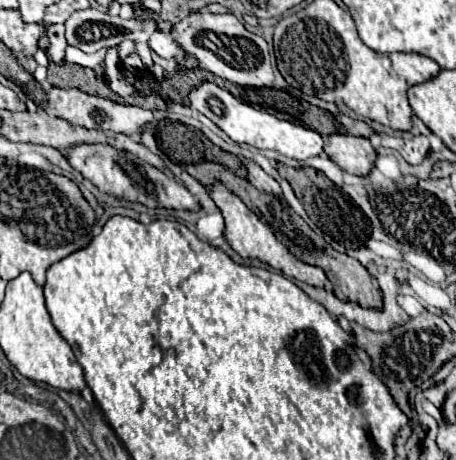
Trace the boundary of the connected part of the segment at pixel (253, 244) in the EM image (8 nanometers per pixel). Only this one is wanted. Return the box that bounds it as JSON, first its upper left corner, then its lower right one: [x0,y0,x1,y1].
[209,182,325,286]

